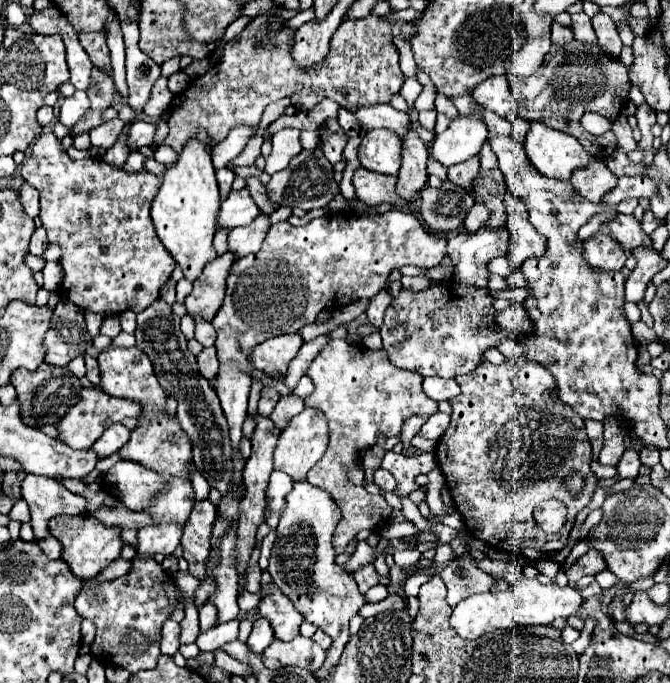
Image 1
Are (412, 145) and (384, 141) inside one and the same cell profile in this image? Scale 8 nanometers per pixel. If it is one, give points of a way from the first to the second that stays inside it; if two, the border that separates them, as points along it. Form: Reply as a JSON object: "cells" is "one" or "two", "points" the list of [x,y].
{"cells":"two","points":[[396,176],[399,173],[402,164],[402,141]]}

